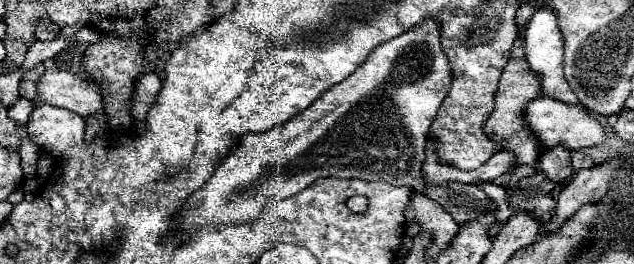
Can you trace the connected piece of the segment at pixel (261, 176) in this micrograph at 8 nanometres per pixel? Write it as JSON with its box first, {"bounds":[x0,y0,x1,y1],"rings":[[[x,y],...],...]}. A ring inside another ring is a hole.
{"bounds":[175,21,451,229],"rings":[[[425,21],[407,33],[381,43],[369,59],[337,87],[325,91],[303,113],[293,117],[281,127],[273,127],[265,133],[249,133],[241,139],[241,145],[217,167],[213,179],[195,191],[175,223],[177,229],[199,229],[209,223],[247,223],[261,213],[261,207],[269,197],[287,199],[307,189],[319,177],[339,179],[365,179],[385,181],[401,187],[411,185],[419,193],[425,193],[421,179],[421,165],[425,161],[425,145],[429,125],[435,119],[441,101],[451,87],[451,69],[445,53],[441,51],[439,31],[433,21]]]}

